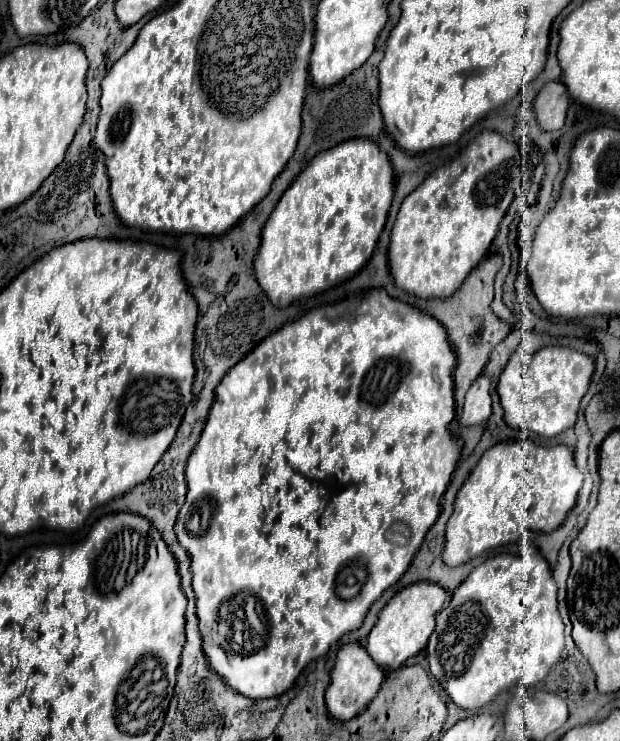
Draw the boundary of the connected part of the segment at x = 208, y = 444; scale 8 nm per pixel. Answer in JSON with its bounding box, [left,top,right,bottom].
[176,288,462,700]

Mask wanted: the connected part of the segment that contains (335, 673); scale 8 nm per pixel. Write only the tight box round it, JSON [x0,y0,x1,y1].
[326,644,384,720]

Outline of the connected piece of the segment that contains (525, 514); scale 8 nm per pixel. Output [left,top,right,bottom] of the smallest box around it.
[442,440,584,566]

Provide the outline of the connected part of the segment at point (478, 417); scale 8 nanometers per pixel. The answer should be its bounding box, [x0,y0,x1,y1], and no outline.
[460,374,492,426]

